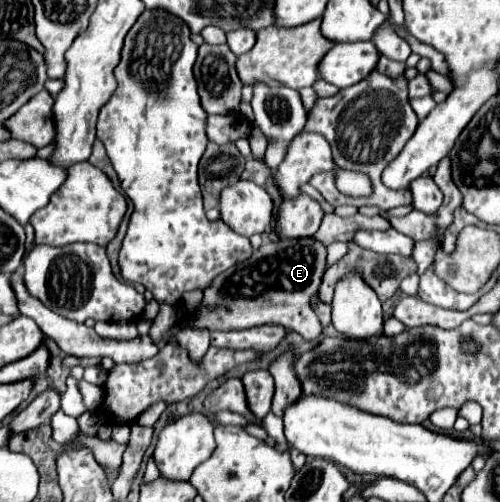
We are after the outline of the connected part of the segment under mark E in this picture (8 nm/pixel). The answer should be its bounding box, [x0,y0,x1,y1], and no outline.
[187,237,327,339]

